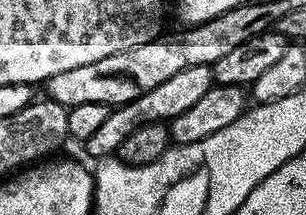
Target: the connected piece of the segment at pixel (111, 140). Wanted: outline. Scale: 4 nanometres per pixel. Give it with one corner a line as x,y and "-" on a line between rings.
190,66
190,70
182,70
179,74
174,74
174,78
162,82
162,86
154,86
154,90
142,94
142,98
113,107
106,122
102,122
102,126
95,134
90,134
86,142
89,154
96,156
95,158
108,158
119,153
122,142
126,142
126,138
135,128
143,124
171,122
178,114
182,114
182,110
194,106
194,102
198,102
198,98
202,98
202,94
206,94
206,90
213,86
211,67

